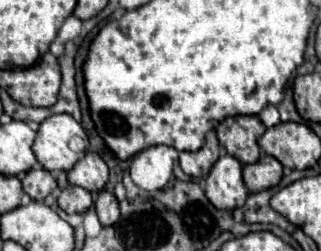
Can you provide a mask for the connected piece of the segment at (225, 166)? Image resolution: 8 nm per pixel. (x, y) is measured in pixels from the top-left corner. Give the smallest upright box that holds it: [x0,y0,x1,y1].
[204,155,248,209]

